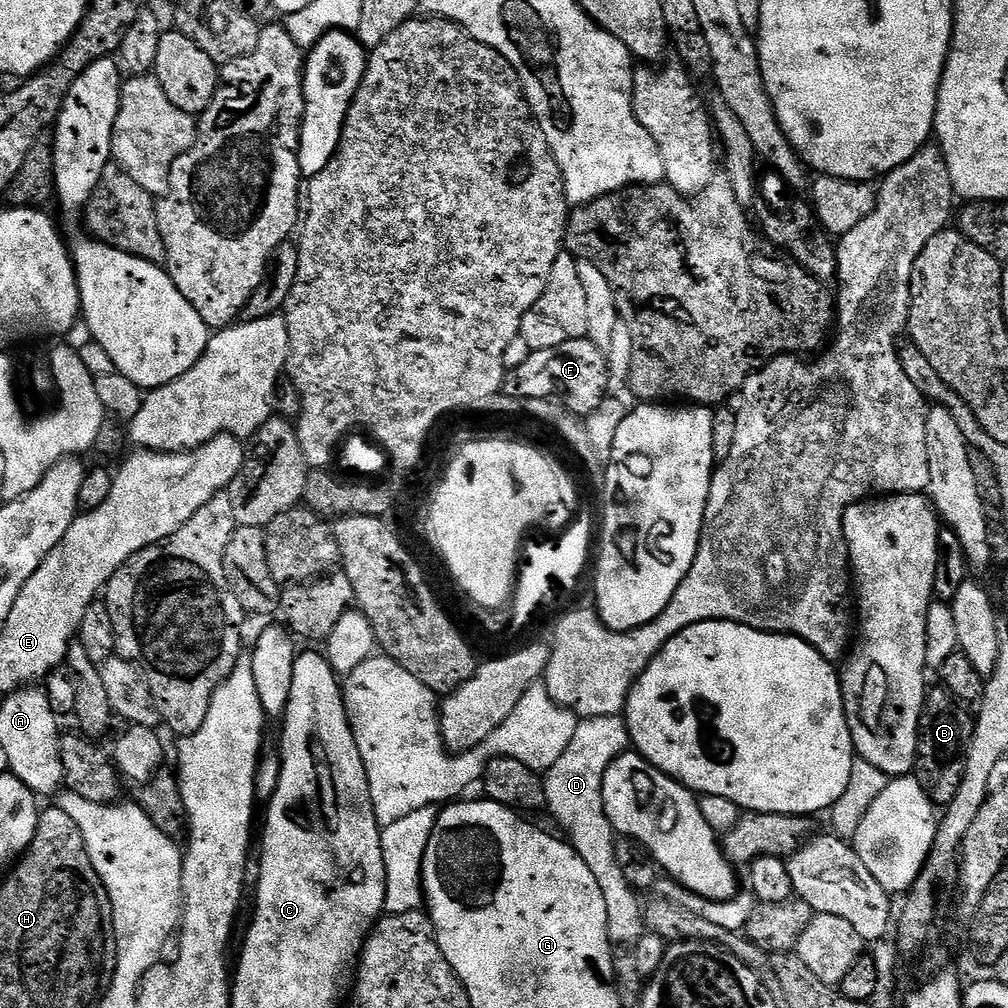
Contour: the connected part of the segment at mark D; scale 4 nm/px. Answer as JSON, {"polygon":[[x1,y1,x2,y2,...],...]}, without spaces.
{"polygon":[[623,715,581,719,574,730,574,739,570,741,570,746,566,746,566,754,562,754,562,758,558,758,558,762,554,762,554,766,550,766,550,770,542,776,548,803,547,815,552,815,560,823,561,830,559,831,572,845,572,849,580,855,582,862,590,866,594,878,598,878,598,886,602,886,602,898,606,898,608,939,616,946,635,945,636,941,646,932,642,900,636,897,639,895,628,885,619,864,616,863,617,837,613,833,612,823,606,818,606,806,602,802,602,782,606,770,623,752,629,751,629,748,628,721]]}

